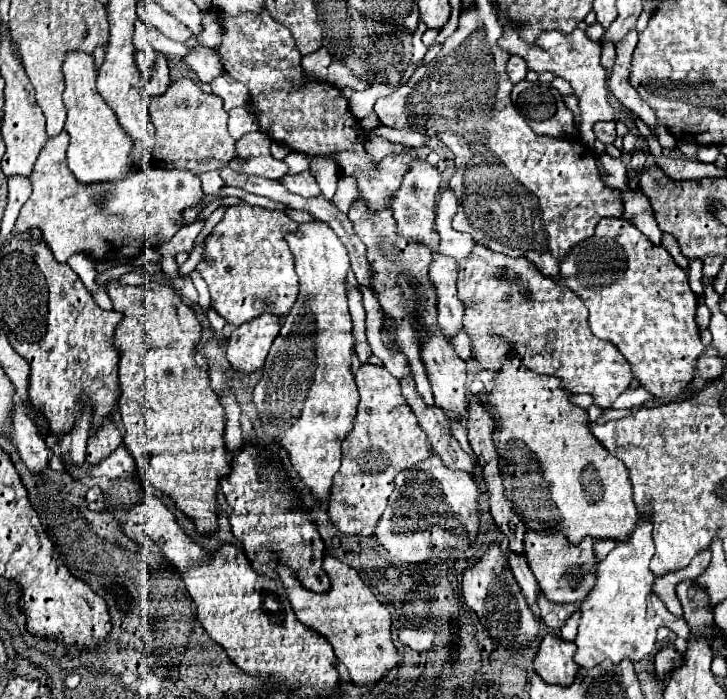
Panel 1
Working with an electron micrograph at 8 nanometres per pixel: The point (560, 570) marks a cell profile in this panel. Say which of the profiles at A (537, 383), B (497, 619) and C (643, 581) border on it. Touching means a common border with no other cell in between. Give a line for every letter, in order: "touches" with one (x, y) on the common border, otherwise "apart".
A: touches (575, 543)
B: apart
C: touches (594, 585)

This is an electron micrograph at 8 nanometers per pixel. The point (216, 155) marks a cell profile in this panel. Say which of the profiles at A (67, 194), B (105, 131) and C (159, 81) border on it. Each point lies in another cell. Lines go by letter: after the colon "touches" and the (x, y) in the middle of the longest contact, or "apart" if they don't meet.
A: touches (177, 169)
B: touches (130, 155)
C: touches (160, 93)

